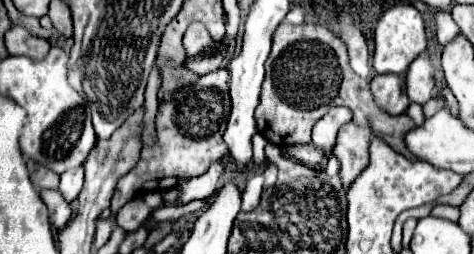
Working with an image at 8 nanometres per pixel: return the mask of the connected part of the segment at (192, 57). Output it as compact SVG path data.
M192 22L184 34L184 68L198 76L218 70L226 60L226 50L220 50L220 46L222 44L210 36L204 24Z

